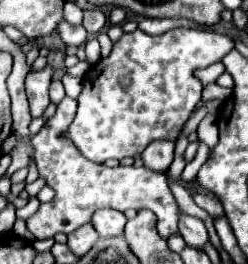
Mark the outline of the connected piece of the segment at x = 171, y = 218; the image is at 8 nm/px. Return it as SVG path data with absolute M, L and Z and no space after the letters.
M65 96L53 118L45 122L39 134L33 136L33 158L39 170L39 176L47 180L47 186L55 190L55 198L47 204L41 204L39 210L27 218L27 230L37 238L53 238L57 232L71 234L81 224L87 224L95 210L99 208L113 208L113 210L127 210L127 208L147 208L155 212L161 226L161 236L171 238L173 234L179 234L179 208L177 202L169 190L167 176L153 172L149 168L137 168L137 166L115 166L107 168L103 164L85 160L81 156L79 148L65 136L69 124L73 122L73 116L77 112L77 100Z

